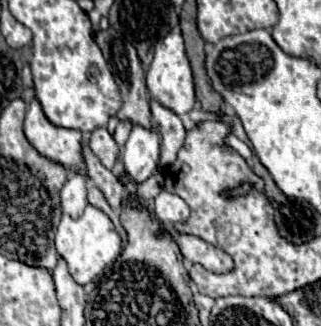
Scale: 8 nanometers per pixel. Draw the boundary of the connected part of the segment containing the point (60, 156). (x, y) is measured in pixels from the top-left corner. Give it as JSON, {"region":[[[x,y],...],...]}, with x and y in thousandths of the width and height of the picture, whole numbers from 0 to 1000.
{"region":[[[115,304],[97,310],[84,359],[78,359],[78,414],[97,445],[159,494],[178,494],[215,512],[234,531],[265,537],[265,500],[252,482],[252,402],[240,396],[196,396],[165,383]]]}

